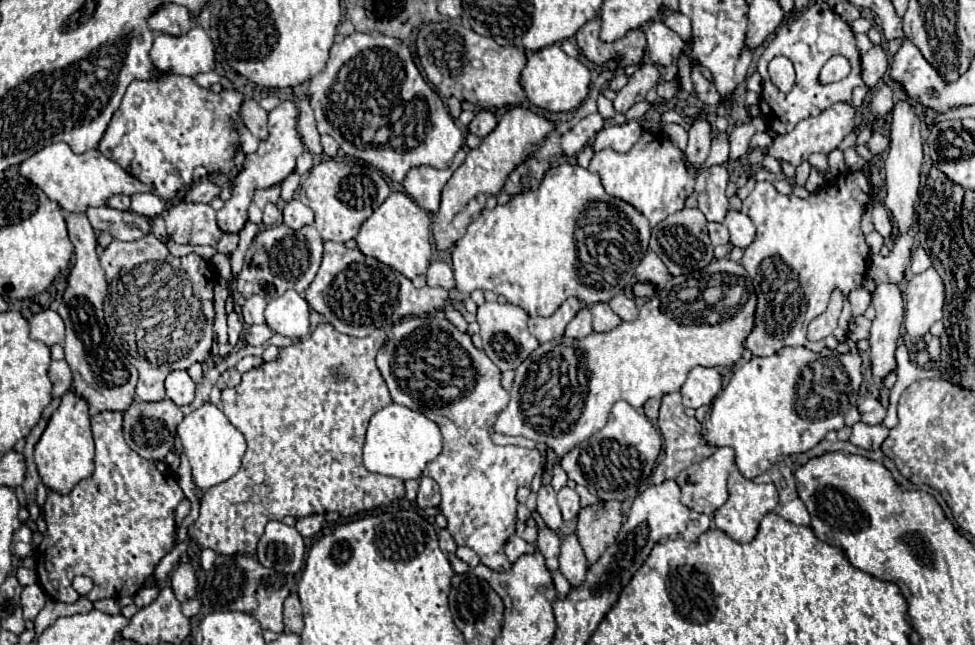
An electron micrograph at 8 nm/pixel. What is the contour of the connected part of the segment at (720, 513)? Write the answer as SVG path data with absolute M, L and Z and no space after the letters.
M738 471L730 473L728 477L728 501L714 513L714 525L718 529L722 529L726 535L730 535L734 541L738 543L750 543L758 531L760 519L774 511L774 507L778 505L778 491L772 483L754 483L746 477L742 477Z

